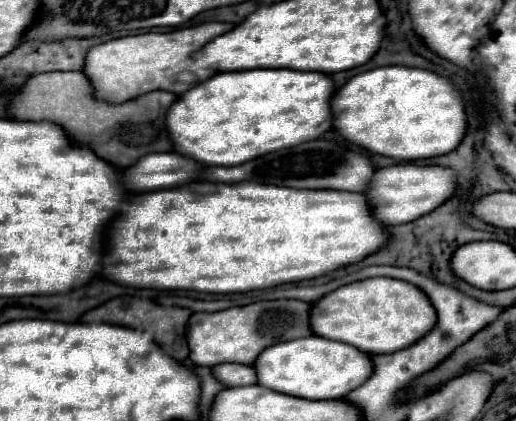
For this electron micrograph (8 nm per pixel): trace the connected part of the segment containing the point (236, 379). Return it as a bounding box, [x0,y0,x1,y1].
[214,363,258,387]

